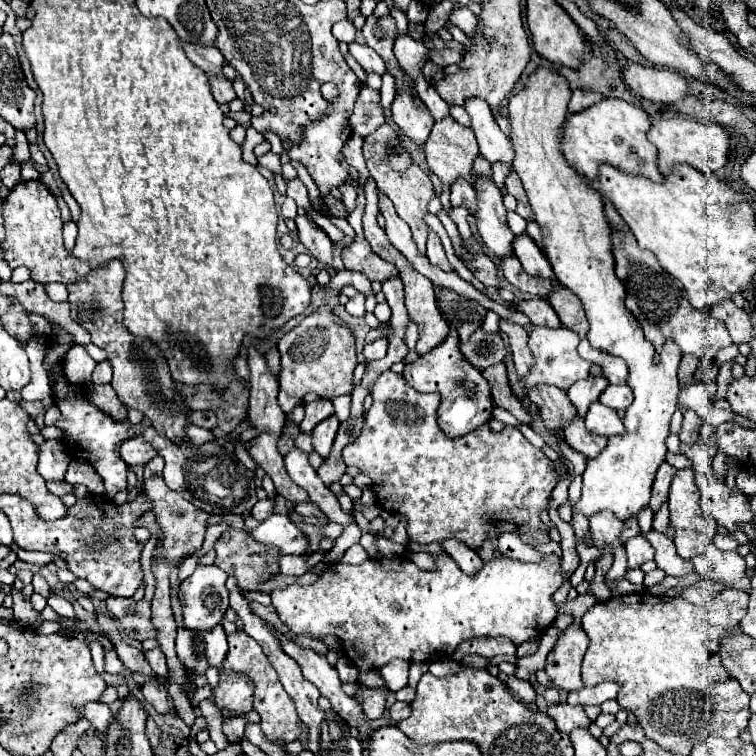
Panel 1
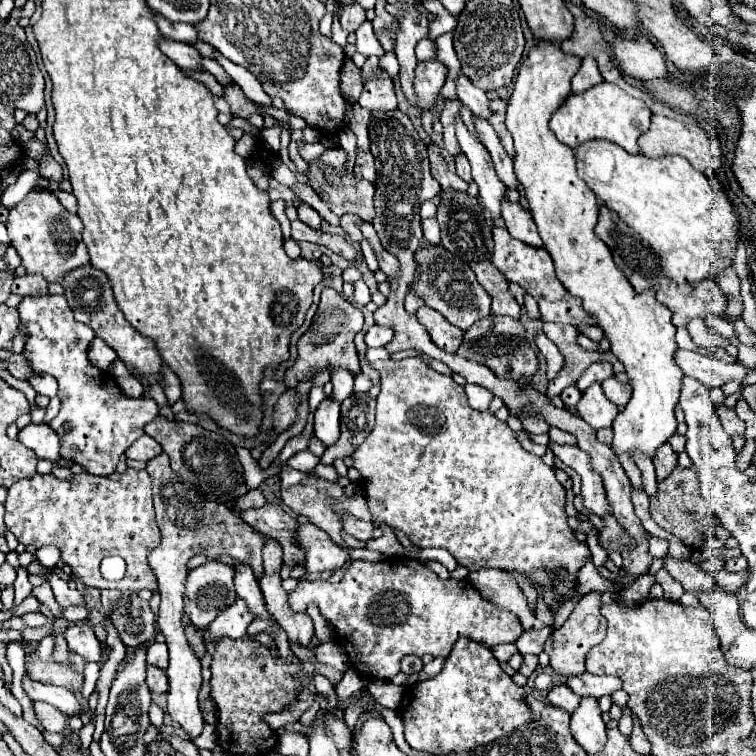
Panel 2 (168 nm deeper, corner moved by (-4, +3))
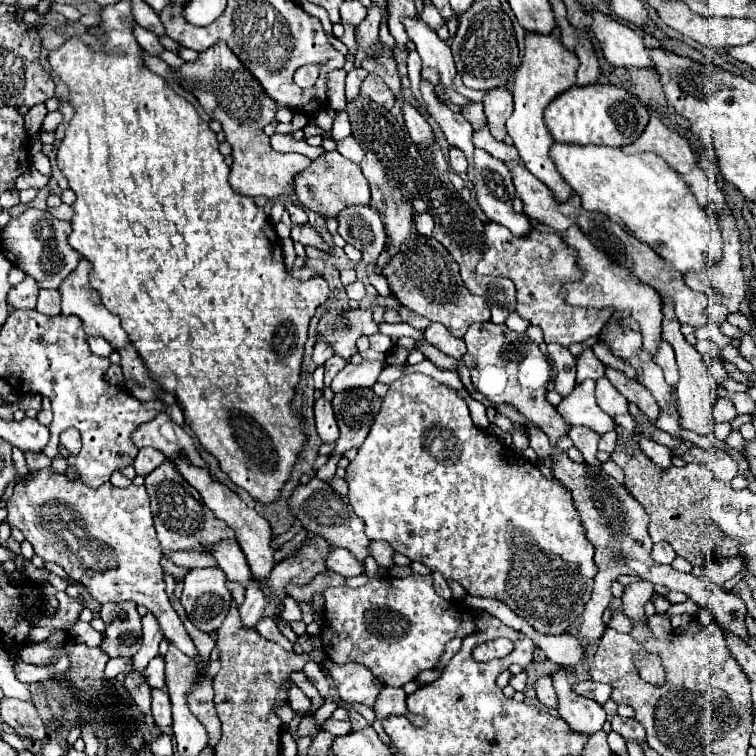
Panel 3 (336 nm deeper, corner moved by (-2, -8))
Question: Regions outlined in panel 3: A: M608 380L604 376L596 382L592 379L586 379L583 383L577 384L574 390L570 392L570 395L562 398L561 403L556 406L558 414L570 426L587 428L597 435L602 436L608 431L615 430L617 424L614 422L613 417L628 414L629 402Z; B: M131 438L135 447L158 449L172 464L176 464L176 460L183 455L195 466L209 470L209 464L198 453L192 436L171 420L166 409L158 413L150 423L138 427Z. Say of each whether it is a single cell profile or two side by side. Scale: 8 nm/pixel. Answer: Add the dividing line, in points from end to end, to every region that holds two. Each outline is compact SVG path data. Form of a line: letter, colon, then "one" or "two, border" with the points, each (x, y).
A: two, border (595, 382), (595, 401), (612, 417)
B: one

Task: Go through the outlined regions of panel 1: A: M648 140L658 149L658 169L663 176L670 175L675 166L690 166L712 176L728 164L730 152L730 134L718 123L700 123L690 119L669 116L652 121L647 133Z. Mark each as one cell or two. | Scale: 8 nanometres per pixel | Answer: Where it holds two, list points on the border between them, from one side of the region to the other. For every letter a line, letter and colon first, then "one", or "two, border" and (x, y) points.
A: one

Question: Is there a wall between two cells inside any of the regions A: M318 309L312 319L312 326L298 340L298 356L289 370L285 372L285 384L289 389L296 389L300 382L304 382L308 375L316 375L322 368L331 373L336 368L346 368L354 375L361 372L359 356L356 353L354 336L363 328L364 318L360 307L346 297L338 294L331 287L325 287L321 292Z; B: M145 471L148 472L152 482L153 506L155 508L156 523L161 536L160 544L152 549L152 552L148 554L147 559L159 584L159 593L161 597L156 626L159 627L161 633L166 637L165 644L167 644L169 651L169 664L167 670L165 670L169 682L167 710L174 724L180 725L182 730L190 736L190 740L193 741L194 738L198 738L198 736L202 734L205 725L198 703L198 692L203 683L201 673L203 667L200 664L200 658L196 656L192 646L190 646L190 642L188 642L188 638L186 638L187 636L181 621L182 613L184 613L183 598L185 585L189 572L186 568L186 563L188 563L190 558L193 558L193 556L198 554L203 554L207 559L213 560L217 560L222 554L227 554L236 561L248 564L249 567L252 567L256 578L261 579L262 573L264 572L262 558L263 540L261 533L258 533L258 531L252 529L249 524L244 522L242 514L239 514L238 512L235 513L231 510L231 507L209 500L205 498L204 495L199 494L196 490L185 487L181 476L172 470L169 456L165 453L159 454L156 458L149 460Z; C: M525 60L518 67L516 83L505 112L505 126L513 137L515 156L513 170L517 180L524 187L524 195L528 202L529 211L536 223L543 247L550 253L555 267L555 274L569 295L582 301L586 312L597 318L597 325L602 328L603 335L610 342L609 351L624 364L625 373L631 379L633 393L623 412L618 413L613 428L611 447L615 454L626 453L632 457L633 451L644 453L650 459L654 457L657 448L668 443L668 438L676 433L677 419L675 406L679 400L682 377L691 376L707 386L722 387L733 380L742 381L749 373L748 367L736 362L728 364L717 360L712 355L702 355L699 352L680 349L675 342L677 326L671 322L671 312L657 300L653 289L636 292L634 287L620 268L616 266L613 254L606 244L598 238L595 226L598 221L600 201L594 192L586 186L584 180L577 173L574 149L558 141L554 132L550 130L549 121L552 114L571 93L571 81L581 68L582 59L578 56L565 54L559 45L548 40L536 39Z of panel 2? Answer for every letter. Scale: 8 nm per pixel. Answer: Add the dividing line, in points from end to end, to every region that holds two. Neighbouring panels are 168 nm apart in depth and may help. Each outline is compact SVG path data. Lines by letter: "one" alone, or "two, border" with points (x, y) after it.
A: one
B: one
C: two, border (678, 347), (675, 350), (674, 359), (684, 374)

